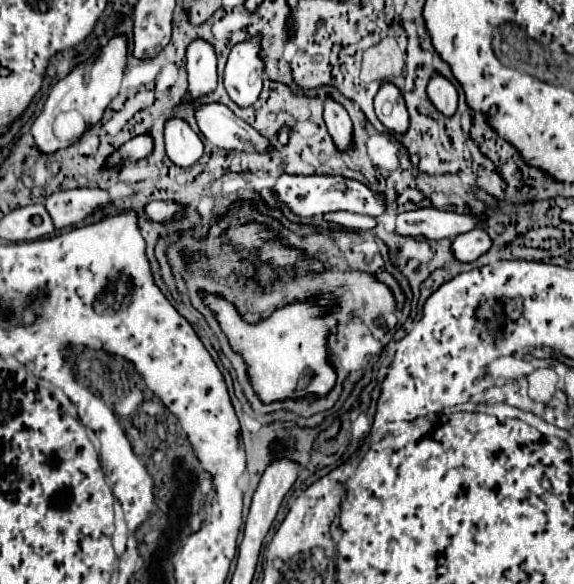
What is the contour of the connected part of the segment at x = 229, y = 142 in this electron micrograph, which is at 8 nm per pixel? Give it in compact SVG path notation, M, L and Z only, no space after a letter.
M211 102L195 108L195 120L201 134L215 146L227 150L267 152L271 150L267 138L263 138L245 120L235 116L225 104Z

